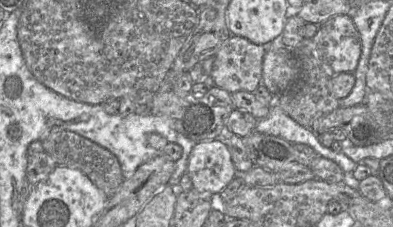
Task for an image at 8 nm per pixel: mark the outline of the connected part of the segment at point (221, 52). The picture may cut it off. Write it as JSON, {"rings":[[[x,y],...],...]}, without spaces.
{"rings":[[[232,34],[214,56],[214,84],[230,93],[254,93],[262,83],[265,52],[263,45]]]}

